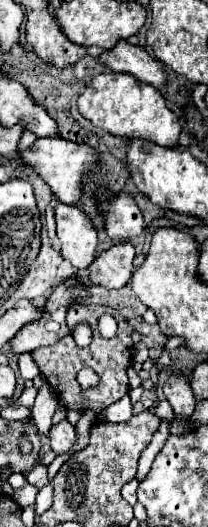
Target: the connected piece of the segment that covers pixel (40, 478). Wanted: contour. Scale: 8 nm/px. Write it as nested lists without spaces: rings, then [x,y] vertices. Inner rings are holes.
[[[37,463],[37,465],[29,471],[27,481],[29,481],[31,485],[35,485],[37,489],[45,487],[45,485],[49,483],[49,479],[47,479],[47,467],[45,467],[45,465],[41,465],[41,463]]]

